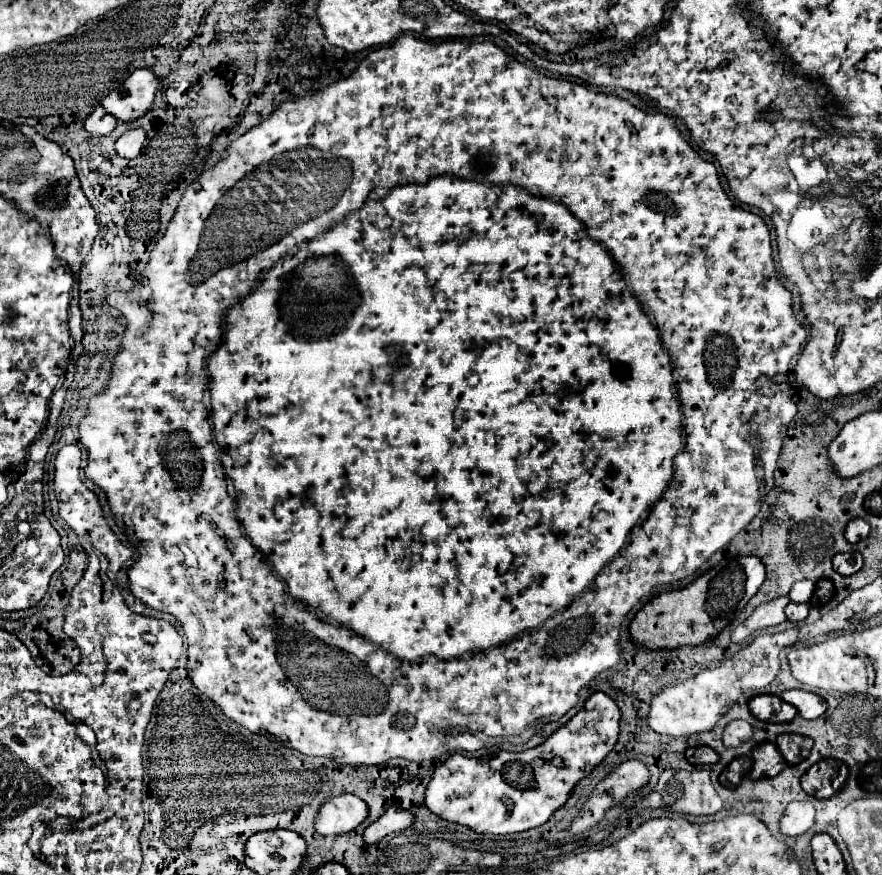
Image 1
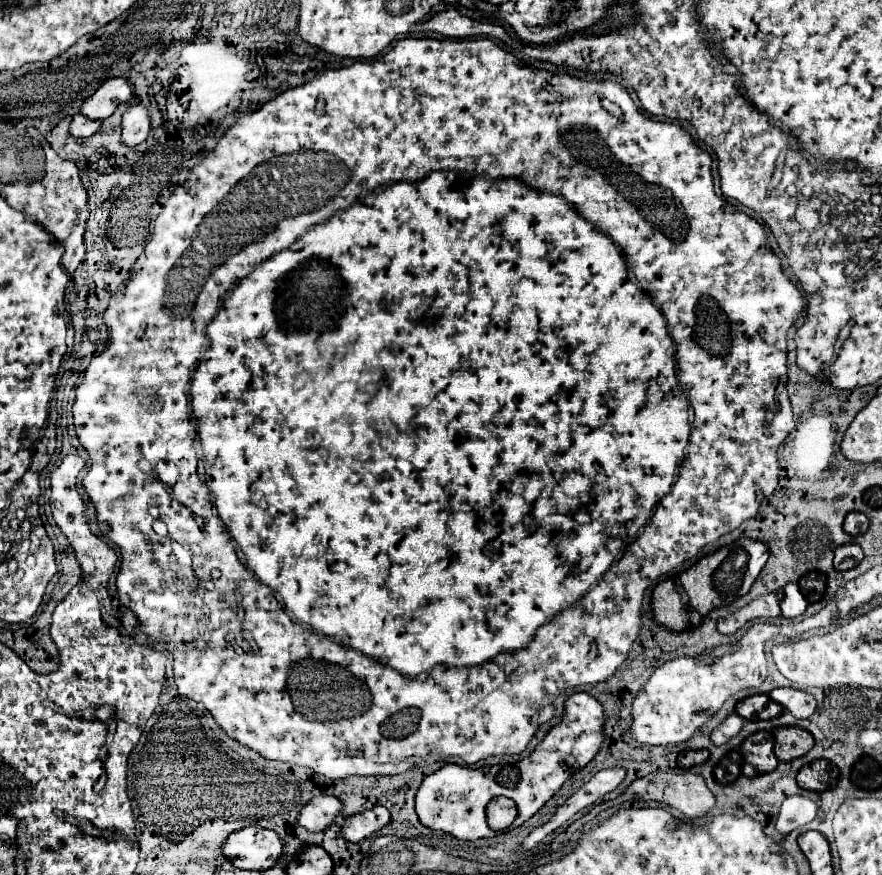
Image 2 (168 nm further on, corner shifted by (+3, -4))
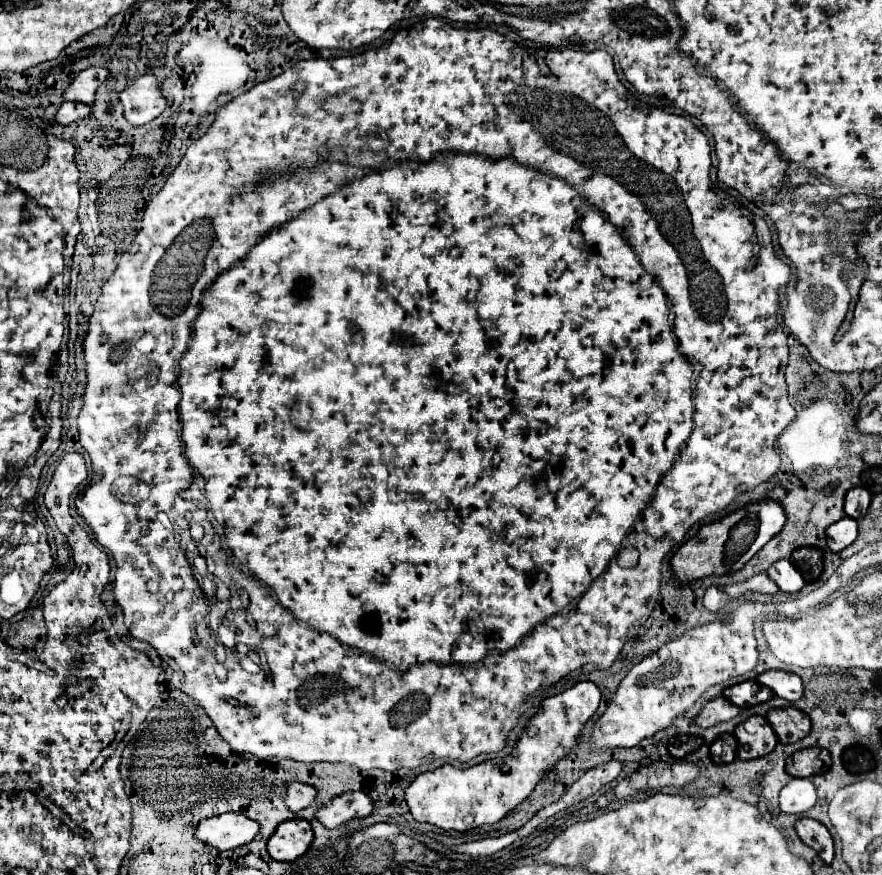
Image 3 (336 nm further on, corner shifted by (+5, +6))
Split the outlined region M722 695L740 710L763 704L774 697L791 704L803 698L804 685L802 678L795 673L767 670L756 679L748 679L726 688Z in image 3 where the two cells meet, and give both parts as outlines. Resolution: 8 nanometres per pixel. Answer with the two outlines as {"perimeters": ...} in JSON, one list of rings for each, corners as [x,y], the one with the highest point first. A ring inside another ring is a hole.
{"perimeters":[[[[767,670],[755,679],[763,687],[770,688],[775,697],[780,697],[789,704],[798,702],[804,696],[802,678],[792,672],[783,670]]],[[[748,679],[746,682],[734,684],[726,688],[722,694],[731,704],[735,704],[739,709],[754,707],[773,699],[775,695],[770,688],[763,687],[755,679]]]]}

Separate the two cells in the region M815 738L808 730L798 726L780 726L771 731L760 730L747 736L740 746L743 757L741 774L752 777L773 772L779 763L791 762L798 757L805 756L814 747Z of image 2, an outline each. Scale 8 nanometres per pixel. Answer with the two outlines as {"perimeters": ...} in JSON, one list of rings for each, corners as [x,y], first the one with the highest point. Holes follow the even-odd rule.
{"perimeters":[[[[780,726],[771,729],[774,751],[779,763],[791,762],[805,756],[814,747],[815,738],[808,730],[798,726]]],[[[760,730],[747,736],[740,746],[743,757],[741,774],[752,777],[773,772],[779,764],[774,751],[771,731]]]]}

